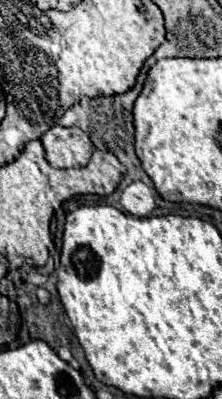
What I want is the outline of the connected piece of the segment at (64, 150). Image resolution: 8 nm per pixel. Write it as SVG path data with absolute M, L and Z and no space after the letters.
M55 124L41 136L41 144L45 148L45 158L53 168L85 166L93 152L89 136L77 126L65 128Z

